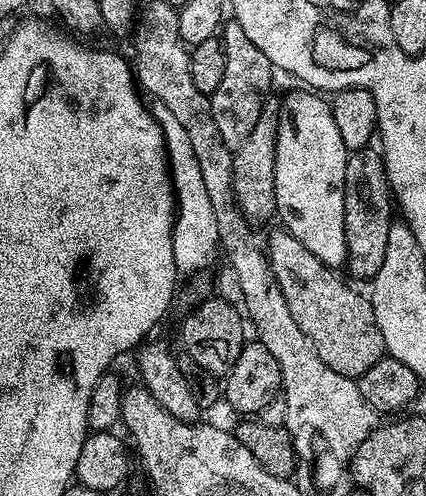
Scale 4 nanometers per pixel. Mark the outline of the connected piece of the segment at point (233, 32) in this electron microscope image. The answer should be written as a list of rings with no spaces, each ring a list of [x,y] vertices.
[[[235,20],[224,23],[219,39],[222,49],[225,50],[226,68],[219,88],[215,88],[215,92],[209,95],[209,103],[215,116],[215,124],[223,135],[223,144],[236,152],[243,140],[251,136],[255,124],[259,124],[261,111],[265,109],[266,101],[270,97],[269,85],[273,82],[275,68],[267,60],[267,56],[263,56],[263,52],[259,52],[259,48],[251,44],[247,32],[243,32],[243,28],[239,28]]]

